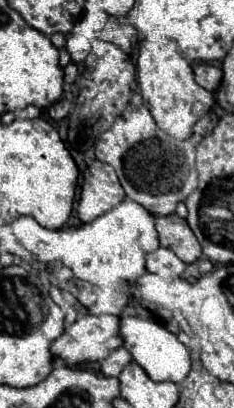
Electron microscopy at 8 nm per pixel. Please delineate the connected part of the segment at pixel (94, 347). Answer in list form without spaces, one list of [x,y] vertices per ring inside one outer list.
[[[83,313],[73,325],[65,327],[63,335],[51,345],[51,353],[75,367],[101,361],[121,345],[119,317]]]

